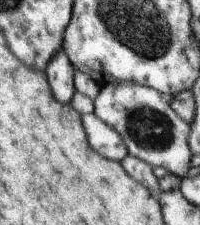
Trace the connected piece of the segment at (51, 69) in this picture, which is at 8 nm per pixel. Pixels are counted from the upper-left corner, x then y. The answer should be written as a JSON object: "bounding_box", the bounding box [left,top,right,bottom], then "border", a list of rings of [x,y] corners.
{"bounding_box":[43,48,75,102],"border":[[[62,48],[58,49],[53,57],[50,57],[43,71],[47,76],[54,98],[58,102],[68,102],[75,91],[74,85],[72,85],[74,68]]]}

